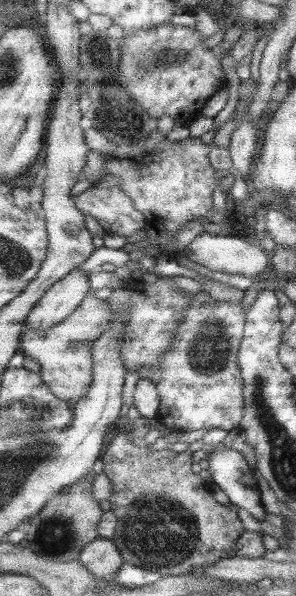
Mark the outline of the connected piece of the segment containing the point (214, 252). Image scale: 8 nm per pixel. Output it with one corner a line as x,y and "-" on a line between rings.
205,231
201,235
197,235
183,249
183,256
209,270
209,272
225,272
225,274
239,274
247,278
253,278
259,272
263,272
269,264
268,255
259,245
253,245
245,242
237,237
235,233
227,233
223,235
209,234

